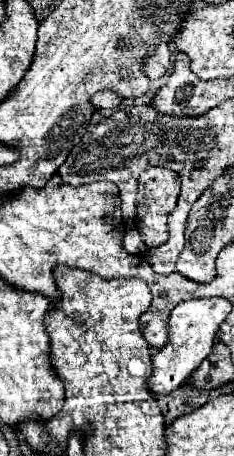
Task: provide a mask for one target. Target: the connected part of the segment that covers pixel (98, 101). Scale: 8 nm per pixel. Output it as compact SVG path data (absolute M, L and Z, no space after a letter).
M100 91L100 93L92 95L90 101L98 109L114 109L114 107L118 107L122 103L122 99L118 95L114 95L112 91Z

